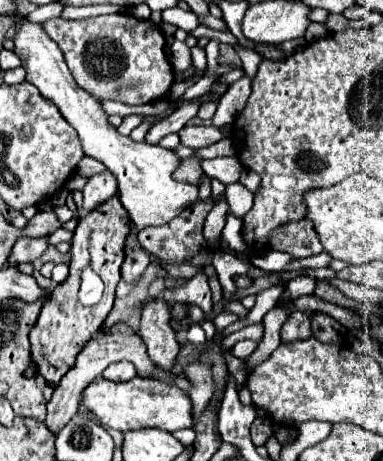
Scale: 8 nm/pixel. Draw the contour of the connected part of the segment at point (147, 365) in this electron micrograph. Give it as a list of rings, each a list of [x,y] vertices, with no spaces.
[[[116,323],[112,325],[110,329],[102,329],[98,331],[84,347],[82,347],[82,353],[78,353],[76,357],[76,363],[74,363],[74,369],[70,369],[62,381],[56,385],[54,389],[54,395],[52,399],[48,401],[48,415],[46,415],[46,427],[54,433],[58,433],[78,411],[78,405],[80,405],[80,395],[82,395],[82,389],[86,389],[86,385],[90,381],[96,381],[102,377],[102,371],[110,365],[110,363],[118,363],[118,361],[130,361],[138,375],[142,377],[148,377],[148,379],[158,379],[158,381],[166,381],[166,383],[174,383],[174,373],[166,373],[166,369],[158,369],[158,365],[154,365],[154,361],[150,361],[148,353],[146,353],[146,345],[142,341],[142,337],[132,331],[126,323]]]

